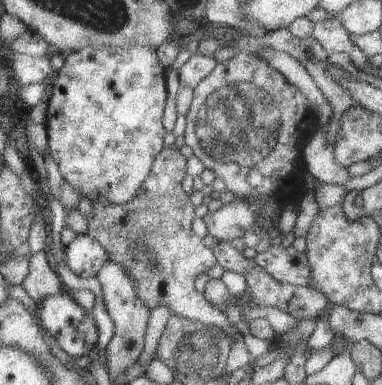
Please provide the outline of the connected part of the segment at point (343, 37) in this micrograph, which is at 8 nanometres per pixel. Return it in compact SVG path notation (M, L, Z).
M336 16L330 21L315 23L312 36L327 48L329 54L350 52L356 48L351 39L351 33L346 30L340 16Z

